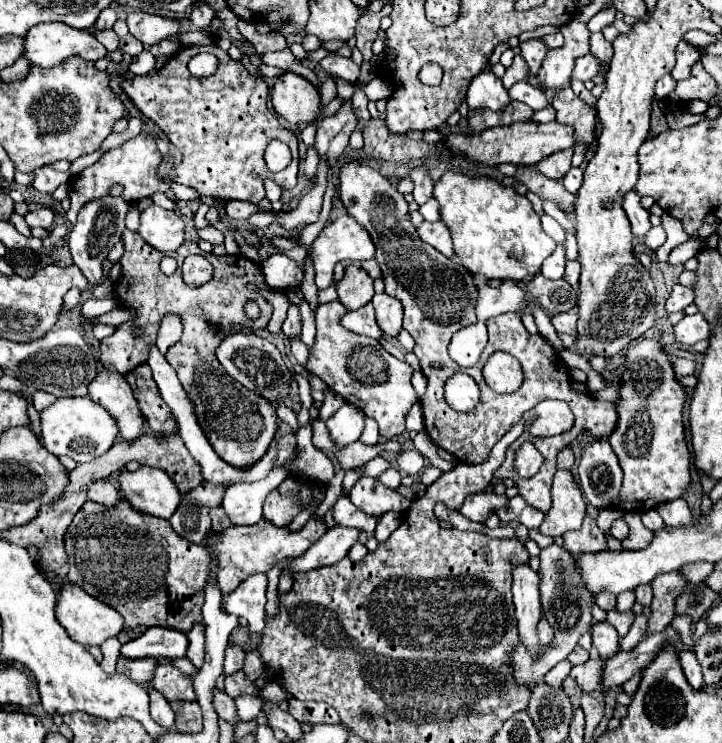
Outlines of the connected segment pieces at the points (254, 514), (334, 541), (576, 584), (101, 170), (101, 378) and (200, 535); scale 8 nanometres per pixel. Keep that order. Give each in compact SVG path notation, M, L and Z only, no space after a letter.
M297 449L283 467L273 469L265 479L255 483L235 483L225 491L223 507L233 525L253 525L259 519L263 519L265 497L275 487L279 487L279 483L289 475L295 457L297 457Z
M351 527L327 529L327 533L313 547L309 547L309 551L299 555L297 559L291 559L285 567L285 571L289 571L289 575L295 577L297 573L307 573L317 567L333 565L349 553L349 549L357 541L357 537L359 537L359 531L351 529Z
M549 545L541 549L541 603L543 603L543 613L549 619L549 625L555 629L555 637L549 645L541 647L537 657L531 655L513 655L511 657L511 669L515 675L515 683L519 687L533 687L539 683L539 679L545 677L549 669L553 669L559 661L567 659L567 655L573 651L577 645L579 637L589 631L591 627L591 605L593 599L589 599L589 591L581 587L581 579L577 579L577 571L573 571L573 559L575 555L569 555L563 547L559 545Z
M139 133L137 137L129 139L127 143L123 143L121 147L115 147L111 151L107 151L97 163L93 163L91 167L87 167L85 171L81 171L79 175L71 177L69 179L69 199L71 199L71 209L67 211L67 221L71 223L69 227L67 225L57 225L65 235L71 231L71 227L75 225L77 221L77 215L81 211L81 207L89 201L95 201L95 199L103 199L107 195L111 195L111 187L113 185L121 185L123 191L121 191L121 197L133 205L133 203L139 203L141 199L145 197L153 197L157 192L165 192L170 189L169 185L161 181L161 177L157 175L157 167L161 165L163 161L163 155L161 151L157 149L155 145L155 139L149 135L149 133Z
M101 369L89 385L89 397L115 415L121 437L125 441L133 441L141 435L143 415L137 407L129 383L121 373Z
M201 483L189 495L183 495L179 509L169 519L175 533L191 543L203 543L211 531L209 509L221 503L221 491L217 487L209 487L209 483Z

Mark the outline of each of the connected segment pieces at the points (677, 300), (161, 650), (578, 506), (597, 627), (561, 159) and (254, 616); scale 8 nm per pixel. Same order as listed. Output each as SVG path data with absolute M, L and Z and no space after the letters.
M675 285L671 295L669 295L669 299L667 299L667 303L665 303L665 309L667 309L667 313L683 311L689 303L693 303L693 299L695 299L693 289L683 287L683 285Z
M151 627L141 637L125 643L121 655L129 659L139 657L185 657L189 639L183 631Z
M559 469L555 473L551 485L551 497L553 497L553 505L543 519L539 533L557 537L571 529L579 529L585 517L585 501L579 485L575 483L569 471Z
M607 621L593 623L591 635L593 635L593 647L599 651L599 655L603 659L609 659L609 657L613 657L619 651L617 631L613 631L613 627Z
M571 147L561 149L561 151L549 155L549 159L543 159L541 163L537 163L537 171L549 179L561 179L561 175L565 175L565 171L571 169L571 157L573 157Z
M253 575L245 579L233 593L225 595L223 611L229 615L245 617L249 627L265 627L265 591L267 577Z

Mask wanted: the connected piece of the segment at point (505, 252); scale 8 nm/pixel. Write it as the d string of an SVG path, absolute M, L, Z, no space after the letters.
M447 171L435 183L433 197L441 205L441 221L451 231L457 259L473 275L523 281L533 277L557 247L543 231L539 215L533 211L529 199L517 195L513 187L505 187L495 179L467 177L463 173Z

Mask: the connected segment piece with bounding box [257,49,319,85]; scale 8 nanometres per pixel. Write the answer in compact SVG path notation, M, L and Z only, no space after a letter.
M283 49L283 51L269 51L269 53L263 53L263 55L257 55L259 59L261 59L261 63L265 63L265 65L275 65L275 67L279 67L279 69L283 69L283 71L293 71L293 73L297 73L297 75L301 75L301 77L305 77L305 79L309 79L311 83L319 83L317 81L317 77L315 77L315 73L309 69L309 67L305 67L305 65L301 65L295 57L293 57L293 53L289 51L289 49Z

